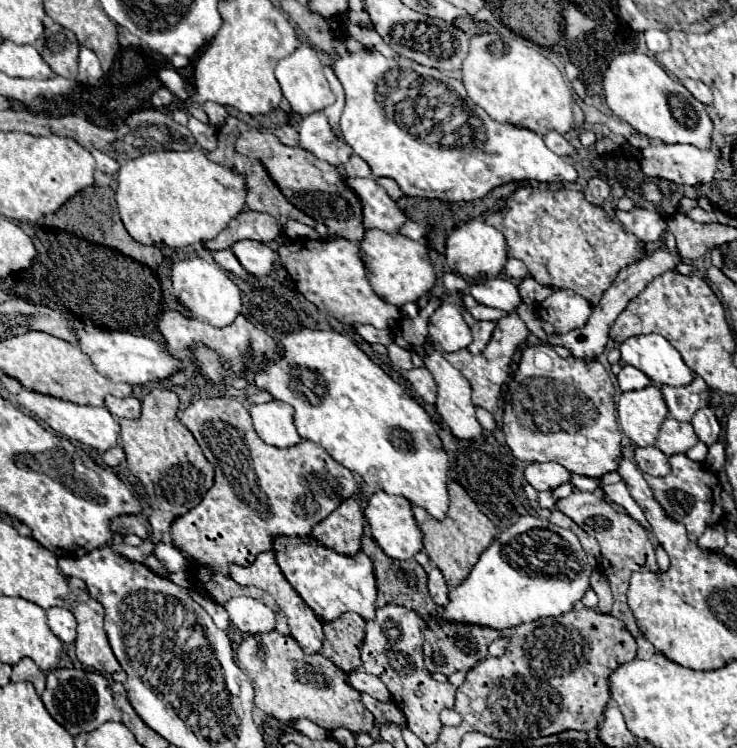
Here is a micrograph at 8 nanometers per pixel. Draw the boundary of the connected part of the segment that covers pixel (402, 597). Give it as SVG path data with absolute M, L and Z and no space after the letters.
M365 535L361 537L361 551L373 561L373 569L375 569L375 579L377 579L377 607L383 607L383 605L389 605L389 603L395 603L395 605L403 605L407 609L413 609L417 611L421 617L429 619L437 607L435 603L431 601L429 597L429 591L427 591L427 573L423 571L423 567L415 561L415 559L409 559L409 561L397 561L397 559L391 559L383 553L383 549L371 539L371 535Z

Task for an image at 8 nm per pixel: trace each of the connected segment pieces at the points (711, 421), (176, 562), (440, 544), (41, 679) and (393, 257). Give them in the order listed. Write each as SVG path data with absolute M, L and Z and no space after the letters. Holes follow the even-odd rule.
M707 407L703 411L697 411L691 425L695 429L695 435L699 441L703 441L705 445L713 445L715 441L719 440L721 426L718 422L715 409L713 407ZM705 411L705 413L703 413Z
M155 543L155 557L163 561L167 571L187 571L189 569L189 559L175 545Z
M455 481L449 483L449 497L451 497L449 513L443 521L429 517L429 513L421 507L413 507L413 515L423 533L423 549L427 553L427 557L437 565L437 569L443 573L445 581L451 587L457 587L471 573L479 555L491 545L491 541L495 537L495 525L479 511L475 501L465 493L465 489L459 483L455 483Z
M21 659L17 665L13 665L11 681L31 681L37 695L41 695L45 689L45 673L35 665L33 659Z
M367 229L365 237L359 241L359 251L361 251L361 259L365 263L367 279L373 291L383 301L395 307L417 301L435 283L435 271L429 263L429 251L419 241L413 241L403 235L389 235L379 229Z

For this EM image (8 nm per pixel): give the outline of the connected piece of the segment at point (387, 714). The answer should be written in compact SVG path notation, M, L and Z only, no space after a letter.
M361 693L361 701L363 701L363 705L375 715L375 721L377 721L377 723L389 723L389 721L393 721L393 723L397 723L397 725L401 725L401 727L407 725L403 711L401 711L393 701L391 701L391 703L379 703L377 699L373 699L373 697L367 695L367 693Z

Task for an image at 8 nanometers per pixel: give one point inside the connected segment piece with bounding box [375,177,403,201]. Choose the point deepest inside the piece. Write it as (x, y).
(389, 185)

